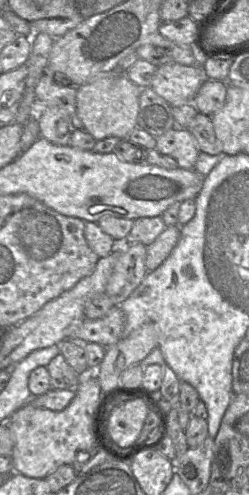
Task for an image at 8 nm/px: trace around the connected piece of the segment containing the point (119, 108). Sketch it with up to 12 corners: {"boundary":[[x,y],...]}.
{"boundary":[[118,70],[78,86],[76,110],[96,141],[127,140],[141,88]]}

